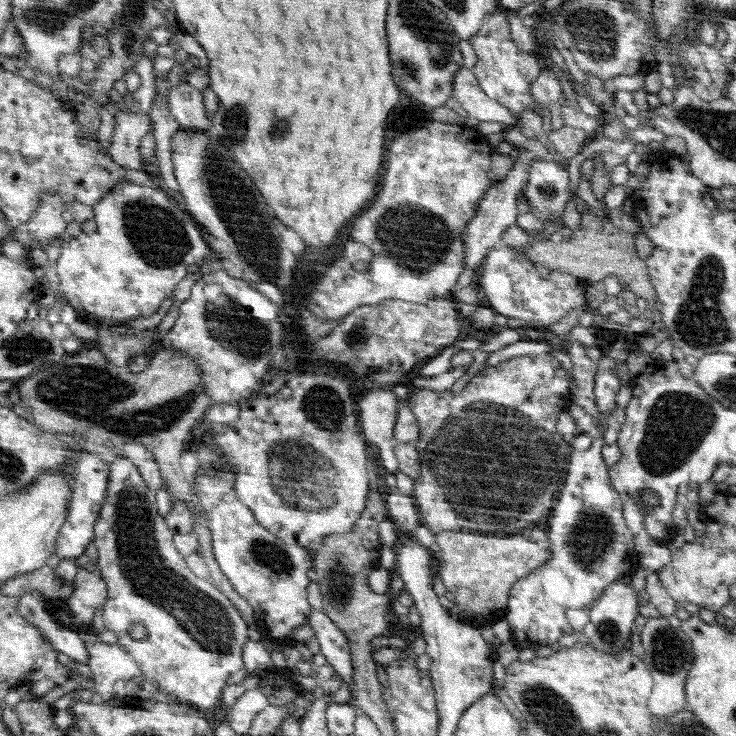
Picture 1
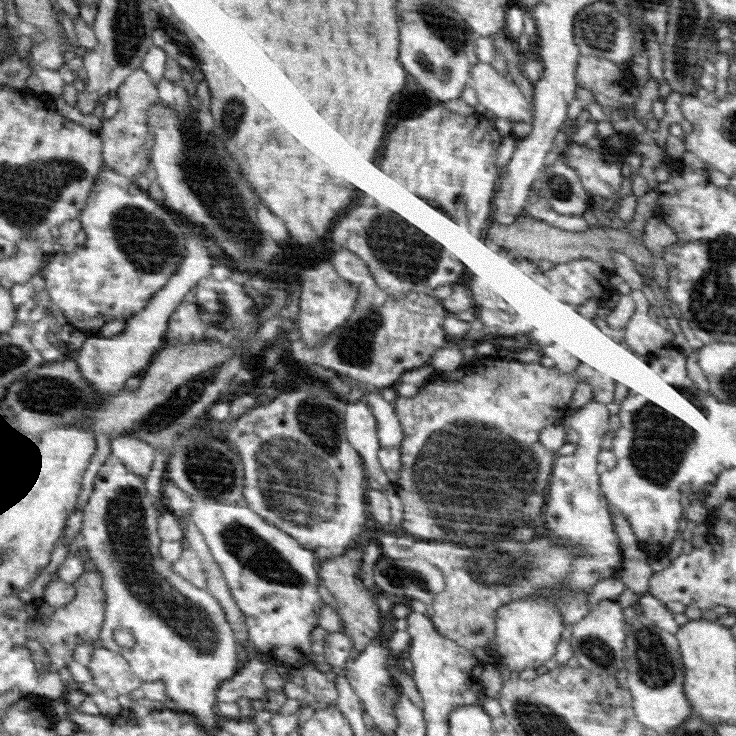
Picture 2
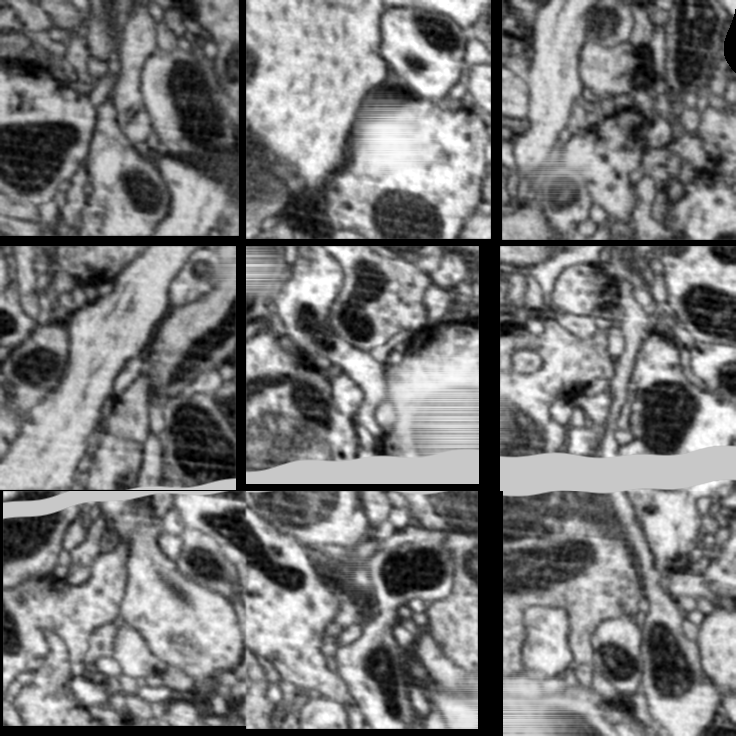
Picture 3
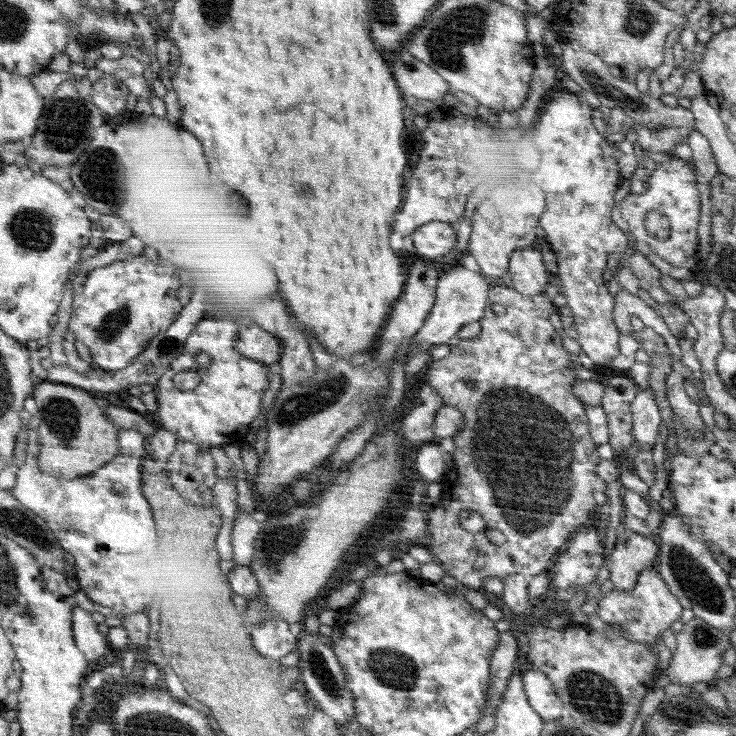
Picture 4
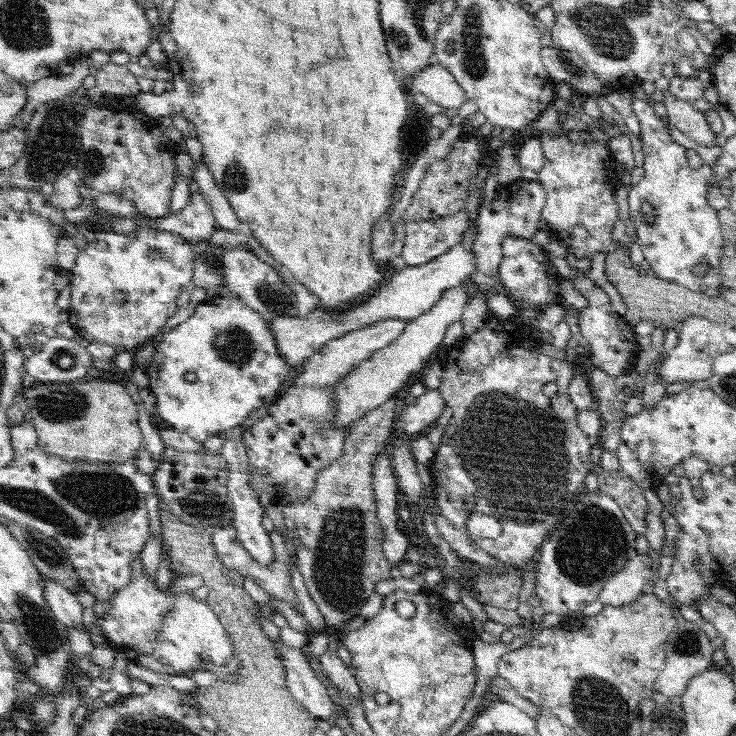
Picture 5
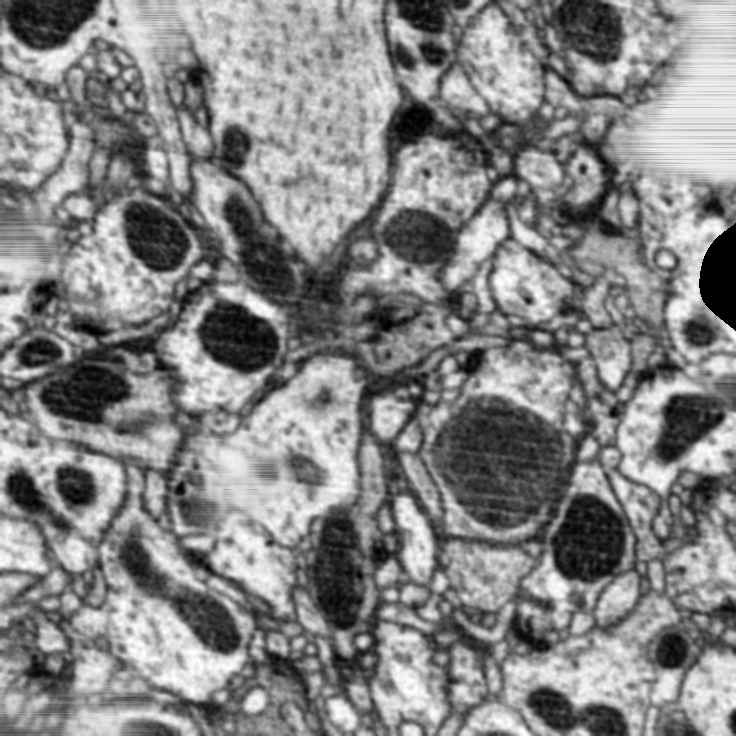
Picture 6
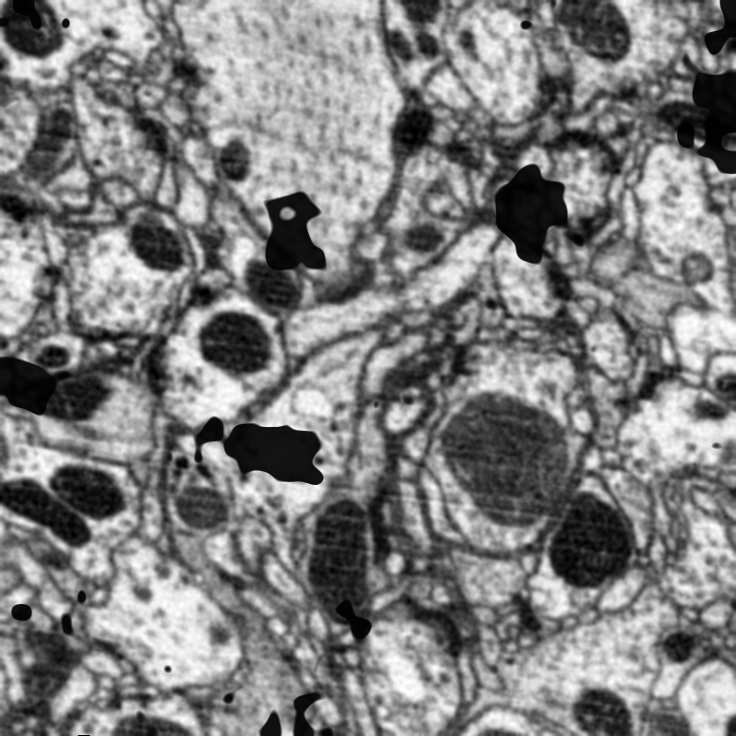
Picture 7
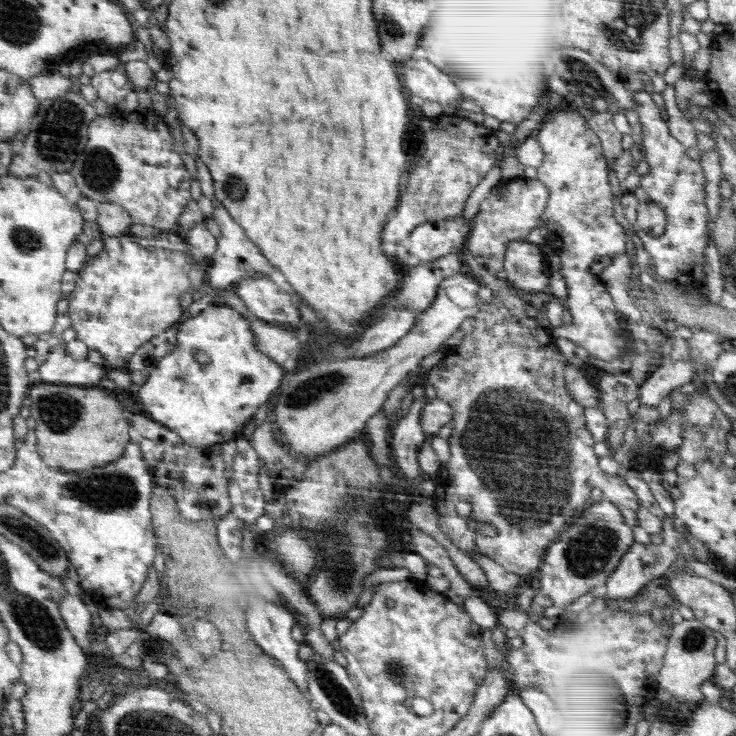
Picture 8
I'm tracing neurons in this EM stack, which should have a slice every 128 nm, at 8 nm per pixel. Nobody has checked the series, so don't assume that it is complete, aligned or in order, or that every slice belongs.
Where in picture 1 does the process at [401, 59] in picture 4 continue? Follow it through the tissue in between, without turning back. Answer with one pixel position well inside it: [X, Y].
[467, 92]

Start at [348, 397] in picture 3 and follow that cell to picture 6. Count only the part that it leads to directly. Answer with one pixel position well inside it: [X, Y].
[388, 415]

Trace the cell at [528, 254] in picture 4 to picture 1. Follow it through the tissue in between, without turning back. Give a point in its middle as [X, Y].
[513, 286]

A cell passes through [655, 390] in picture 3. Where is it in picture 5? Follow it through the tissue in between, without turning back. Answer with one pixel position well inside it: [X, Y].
[697, 422]

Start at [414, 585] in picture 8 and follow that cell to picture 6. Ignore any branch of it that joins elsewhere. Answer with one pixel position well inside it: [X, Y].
[407, 687]

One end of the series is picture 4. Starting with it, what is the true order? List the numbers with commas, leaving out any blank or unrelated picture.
4, 8, 5, 7, 6, 1, 2, 3

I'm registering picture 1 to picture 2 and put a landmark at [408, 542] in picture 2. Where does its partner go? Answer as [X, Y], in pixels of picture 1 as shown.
[420, 529]

